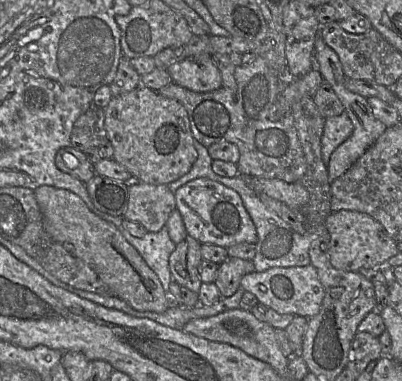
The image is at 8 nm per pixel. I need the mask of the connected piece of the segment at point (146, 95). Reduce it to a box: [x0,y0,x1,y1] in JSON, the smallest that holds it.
[104,85,198,184]

